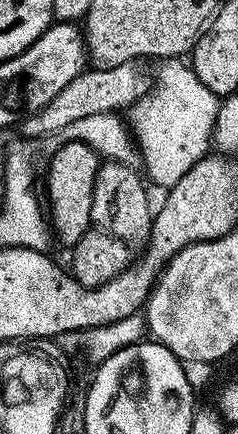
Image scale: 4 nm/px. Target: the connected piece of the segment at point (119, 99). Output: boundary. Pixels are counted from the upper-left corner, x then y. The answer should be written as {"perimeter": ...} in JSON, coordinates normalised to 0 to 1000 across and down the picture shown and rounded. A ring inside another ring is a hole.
{"perimeter":[[[525,143],[466,161],[408,157],[349,161],[319,184],[303,184],[303,194],[286,194],[286,203],[269,203],[269,212],[252,212],[252,221],[235,221],[181,253],[113,260],[71,283],[67,300],[109,318],[172,323],[210,309],[252,306],[261,295],[315,283],[345,267],[525,256],[634,214],[634,173],[613,173],[588,154],[580,143]]]}

